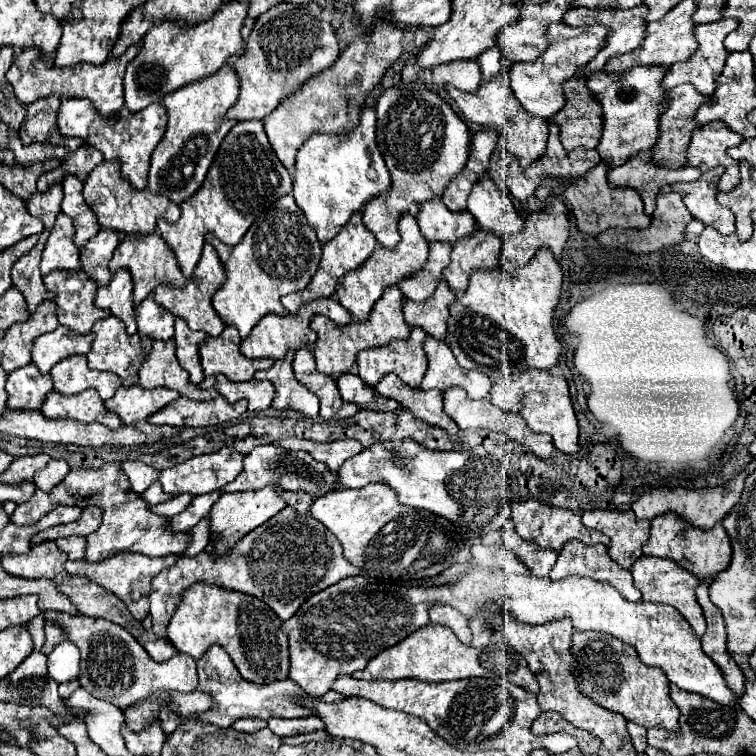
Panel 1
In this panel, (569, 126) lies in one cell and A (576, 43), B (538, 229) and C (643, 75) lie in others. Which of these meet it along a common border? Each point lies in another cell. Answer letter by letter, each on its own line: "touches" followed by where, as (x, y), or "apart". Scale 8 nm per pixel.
A: touches (563, 97)
B: apart
C: touches (600, 110)

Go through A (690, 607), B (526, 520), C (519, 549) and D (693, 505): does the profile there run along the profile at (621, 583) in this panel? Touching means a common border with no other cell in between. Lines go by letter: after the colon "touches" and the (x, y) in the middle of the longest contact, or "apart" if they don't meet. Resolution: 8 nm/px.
A: touches (635, 585)
B: touches (582, 543)
C: touches (553, 564)
D: apart

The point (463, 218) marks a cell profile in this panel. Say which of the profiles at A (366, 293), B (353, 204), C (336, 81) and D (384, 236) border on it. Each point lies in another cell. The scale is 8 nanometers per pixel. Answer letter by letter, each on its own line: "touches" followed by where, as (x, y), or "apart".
A: touches (421, 230)
B: apart
C: apart
D: touches (429, 199)

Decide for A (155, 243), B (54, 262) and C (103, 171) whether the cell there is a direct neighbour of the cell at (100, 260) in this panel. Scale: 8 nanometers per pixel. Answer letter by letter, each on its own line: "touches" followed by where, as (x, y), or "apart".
A: touches (112, 255)
B: touches (79, 259)
C: touches (113, 231)

